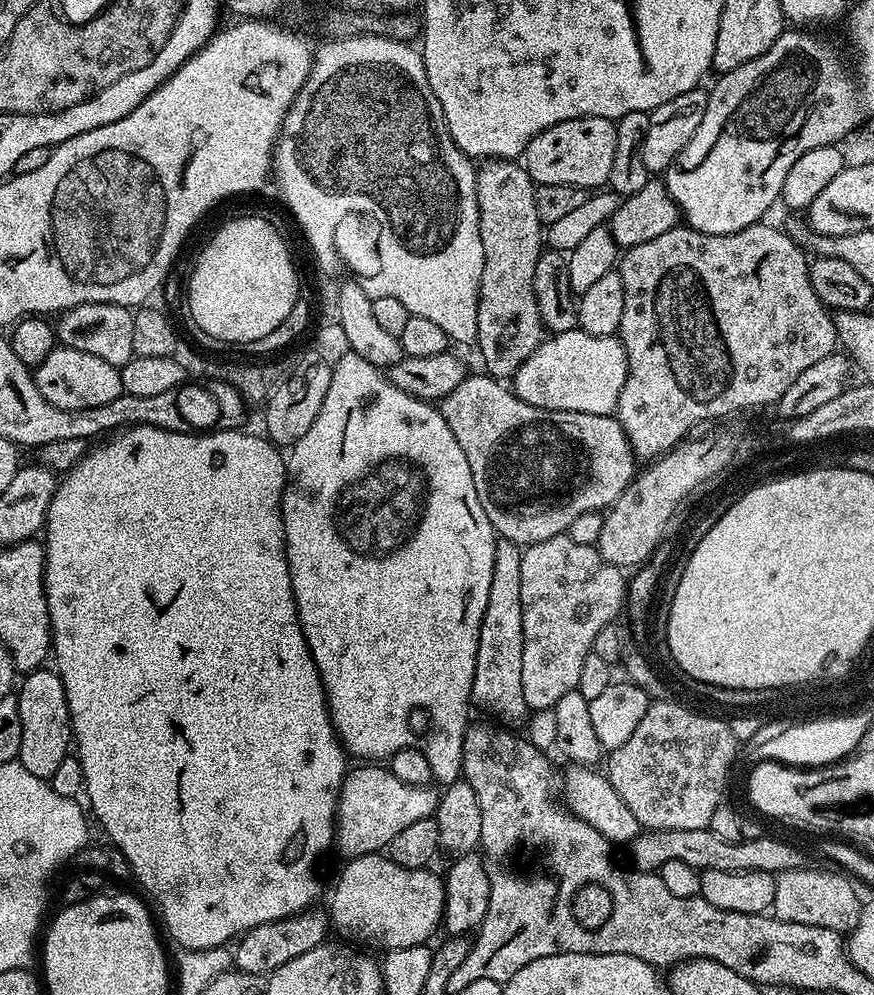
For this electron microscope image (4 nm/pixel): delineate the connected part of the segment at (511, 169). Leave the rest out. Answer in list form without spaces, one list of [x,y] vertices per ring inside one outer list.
[[[485,160],[476,169],[476,193],[484,265],[476,303],[478,334],[475,347],[480,348],[483,371],[487,375],[511,378],[546,336],[538,298],[534,294],[534,266],[538,266],[542,251],[542,225],[534,207],[536,185],[523,163]]]

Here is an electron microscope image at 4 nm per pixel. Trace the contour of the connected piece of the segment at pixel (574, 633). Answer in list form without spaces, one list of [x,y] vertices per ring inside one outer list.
[[[569,534],[546,538],[546,542],[529,544],[521,551],[520,557],[522,558],[522,694],[526,698],[529,709],[555,708],[558,698],[562,698],[562,694],[576,691],[582,665],[592,652],[594,638],[598,638],[598,630],[602,630],[602,626],[613,623],[619,612],[621,615],[626,604],[626,576],[621,569],[606,562],[606,558],[602,558],[602,554],[596,547],[574,542]]]

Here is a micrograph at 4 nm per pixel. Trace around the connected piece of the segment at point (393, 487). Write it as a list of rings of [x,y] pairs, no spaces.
[[[351,354],[345,356],[344,364],[337,363],[335,365],[334,378],[330,382],[330,390],[326,390],[326,402],[322,402],[322,410],[318,414],[318,418],[314,418],[310,430],[306,430],[306,434],[302,434],[302,438],[298,438],[298,442],[291,445],[289,452],[292,453],[287,453],[286,456],[286,479],[284,481],[284,496],[280,499],[280,517],[284,519],[284,553],[288,556],[292,593],[296,599],[296,614],[308,643],[310,654],[316,663],[316,669],[320,672],[324,696],[328,700],[328,712],[332,716],[332,725],[336,731],[336,737],[344,745],[345,753],[349,757],[361,756],[359,759],[364,762],[384,762],[398,750],[413,748],[426,754],[426,762],[430,762],[433,777],[437,781],[441,780],[441,785],[447,786],[459,781],[462,776],[462,742],[464,741],[464,731],[468,729],[470,723],[468,708],[470,709],[472,699],[474,666],[478,654],[478,634],[482,626],[482,614],[486,614],[486,598],[490,598],[490,577],[494,574],[494,550],[498,537],[492,529],[490,518],[486,518],[486,510],[482,510],[482,502],[478,502],[478,490],[474,490],[474,478],[470,474],[470,462],[466,462],[466,454],[462,454],[462,446],[458,446],[450,426],[446,426],[446,418],[442,418],[439,407],[435,403],[419,400],[402,390],[398,390],[398,386],[391,384],[386,379],[385,373],[370,362],[366,362],[366,358],[358,358]]]

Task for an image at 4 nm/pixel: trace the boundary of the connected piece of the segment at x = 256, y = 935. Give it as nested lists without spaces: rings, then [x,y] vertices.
[[[305,910],[299,916],[287,916],[284,920],[275,920],[262,926],[254,926],[243,933],[234,944],[235,971],[246,974],[258,974],[267,977],[278,971],[286,962],[298,958],[314,950],[314,946],[325,943],[329,939],[330,921],[327,911]]]

